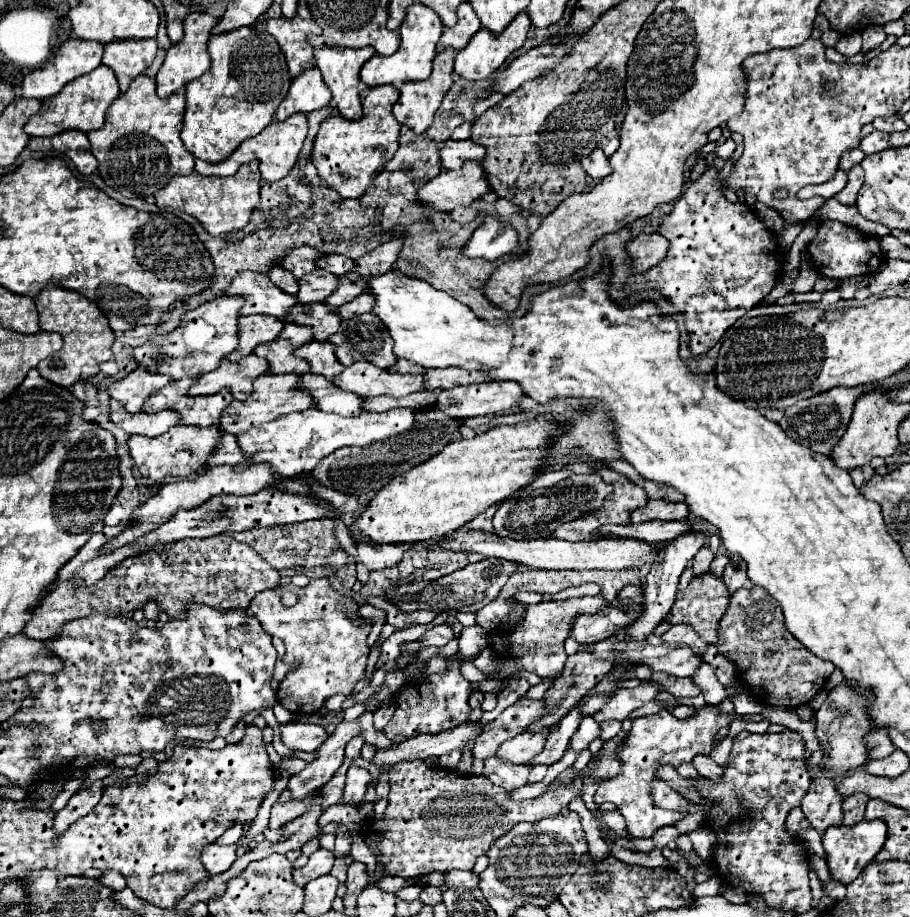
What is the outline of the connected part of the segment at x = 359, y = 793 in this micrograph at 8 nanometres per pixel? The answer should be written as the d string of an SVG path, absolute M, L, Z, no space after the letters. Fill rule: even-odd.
M350 766L348 774L346 774L346 786L344 786L342 800L346 804L358 804L366 794L366 784L368 782L372 782L372 776L366 768Z

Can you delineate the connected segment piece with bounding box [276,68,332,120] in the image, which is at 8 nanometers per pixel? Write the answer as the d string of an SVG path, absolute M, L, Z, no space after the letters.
M318 68L302 72L298 78L292 80L286 98L280 102L276 110L276 120L286 120L296 112L308 114L308 112L320 110L328 106L330 98L332 98L330 90L324 84Z

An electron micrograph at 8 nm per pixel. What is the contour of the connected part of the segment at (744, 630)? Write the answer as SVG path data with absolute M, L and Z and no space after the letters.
M760 586L736 590L720 626L722 638L718 652L736 660L736 668L740 670L738 680L748 684L752 694L768 706L796 710L820 692L828 676L834 672L834 664L808 652L808 648L784 628L780 604L776 604L776 600Z

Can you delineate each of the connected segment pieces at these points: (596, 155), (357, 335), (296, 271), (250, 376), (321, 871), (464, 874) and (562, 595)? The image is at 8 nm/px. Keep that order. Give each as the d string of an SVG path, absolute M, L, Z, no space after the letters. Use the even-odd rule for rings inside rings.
M594 148L584 160L580 160L580 164L586 170L586 174L596 178L596 180L602 180L602 178L606 178L610 174L608 158L604 156L604 152L600 148Z
M354 320L342 322L342 332L332 334L328 338L332 344L336 344L336 358L350 366L356 360L370 360L376 366L390 368L390 364L396 364L396 354L392 352L392 336L382 326L368 326Z
M300 246L300 248L294 248L292 252L288 252L280 266L282 268L288 268L296 280L300 280L304 274L308 272L314 272L316 270L316 262L322 258L324 254L322 252L316 252L316 248L308 248L308 246Z
M246 356L240 362L224 360L216 370L206 372L198 378L198 382L190 388L190 396L216 394L222 388L232 390L236 400L248 400L252 396L252 382L268 372L268 362L258 356Z
M318 848L318 850L310 856L310 860L308 860L308 864L306 864L304 868L294 870L294 880L296 880L296 884L306 886L310 880L328 874L328 872L332 870L332 866L334 866L334 860L336 860L336 858L334 858L334 854L332 854L330 850Z
M450 870L446 874L448 886L478 886L478 874L474 870Z
M582 584L578 588L568 588L564 592L559 592L555 595L547 596L543 600L566 600L569 598L578 598L583 596L594 596L600 592L600 588L596 584Z

